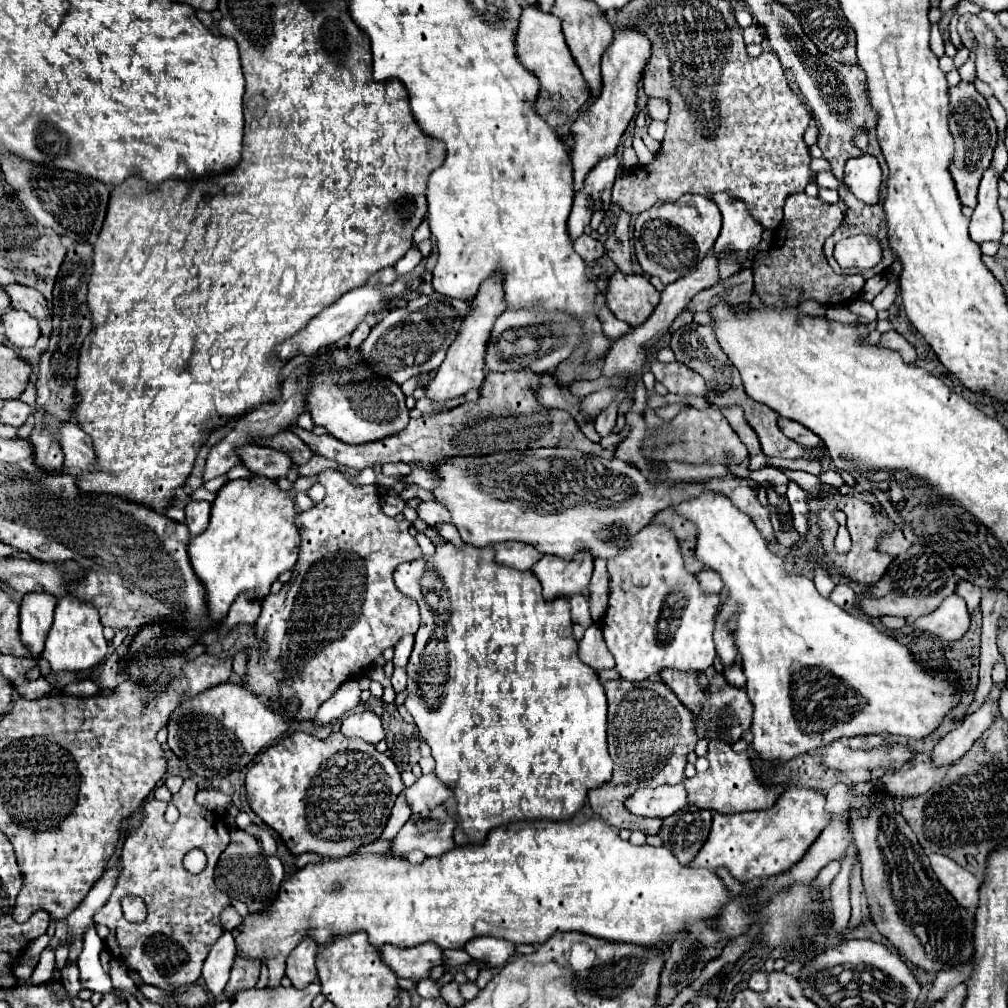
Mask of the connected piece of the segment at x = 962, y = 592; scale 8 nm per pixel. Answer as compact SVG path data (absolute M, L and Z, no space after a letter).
M960 581L958 583L958 589L956 589L956 593L966 601L966 605L968 605L968 611L970 611L970 615L980 607L980 599L982 599L982 591L980 589L976 589L976 585L968 585L968 581Z

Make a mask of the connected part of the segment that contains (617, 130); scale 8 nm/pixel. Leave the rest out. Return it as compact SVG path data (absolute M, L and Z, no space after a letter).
M624 27L614 31L614 39L606 53L602 55L602 93L596 101L578 115L572 123L572 137L576 141L574 149L570 151L572 171L574 171L574 189L580 189L584 175L588 169L608 153L614 153L630 119L636 113L636 99L638 99L638 83L642 79L644 65L652 55L652 43L634 27Z

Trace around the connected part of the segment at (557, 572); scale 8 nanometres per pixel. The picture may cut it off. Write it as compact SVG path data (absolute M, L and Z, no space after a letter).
M544 555L530 571L538 577L544 589L544 599L550 603L556 597L572 597L590 585L592 557L576 557L576 561L560 561L560 557Z

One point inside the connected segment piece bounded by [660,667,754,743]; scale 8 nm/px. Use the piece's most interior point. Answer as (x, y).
(722, 712)

